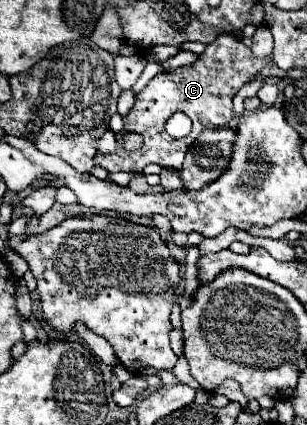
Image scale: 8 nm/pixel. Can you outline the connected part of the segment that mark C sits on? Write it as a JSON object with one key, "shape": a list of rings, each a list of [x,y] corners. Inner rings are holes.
{"shape":[[[220,34],[216,42],[206,46],[206,52],[198,56],[192,66],[182,66],[174,72],[166,72],[154,76],[142,92],[136,94],[136,102],[132,110],[124,116],[124,130],[118,134],[118,148],[112,154],[96,156],[96,166],[102,166],[108,172],[140,172],[148,164],[158,164],[164,168],[180,170],[184,162],[184,154],[188,146],[196,140],[196,136],[206,128],[226,126],[232,118],[232,98],[236,92],[248,84],[264,66],[272,64],[272,58],[254,58],[250,48],[246,48],[240,40],[228,34]],[[174,112],[184,112],[192,120],[192,132],[186,138],[172,138],[166,134],[164,124]],[[138,132],[144,136],[144,146],[138,152],[126,152],[122,148],[122,134]]]}

